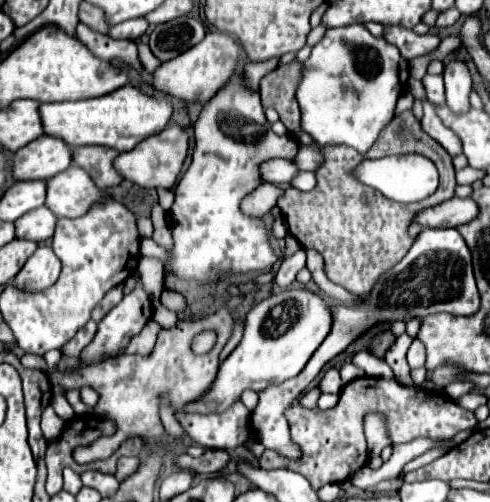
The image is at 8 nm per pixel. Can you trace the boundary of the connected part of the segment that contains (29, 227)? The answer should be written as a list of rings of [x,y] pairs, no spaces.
[[[36,208],[36,212],[28,212],[28,216],[22,216],[16,224],[16,238],[26,238],[34,242],[44,242],[52,238],[56,216],[50,208]]]

